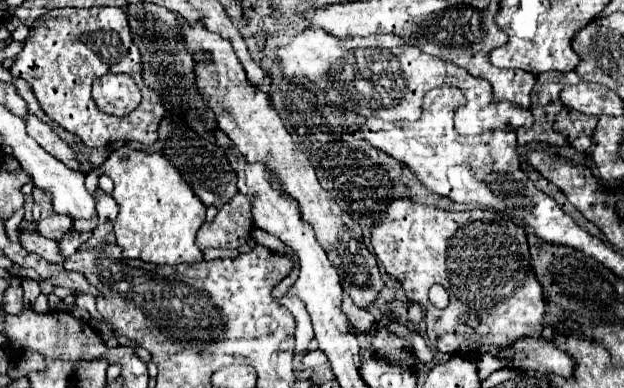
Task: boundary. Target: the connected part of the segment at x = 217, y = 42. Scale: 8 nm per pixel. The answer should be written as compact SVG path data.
M182 17L180 21L184 41L188 43L188 53L192 53L196 61L196 87L208 99L208 107L216 113L218 127L246 155L250 163L264 161L280 177L286 193L300 203L302 219L314 227L318 243L326 249L328 259L342 279L344 293L352 297L356 307L368 307L378 297L384 281L380 277L376 257L366 249L362 241L360 225L354 223L352 217L344 213L332 199L332 195L320 187L316 173L308 163L308 157L294 145L278 113L268 105L268 95L252 87L246 79L246 71L238 63L232 45L220 35L204 29L200 23L188 25Z

